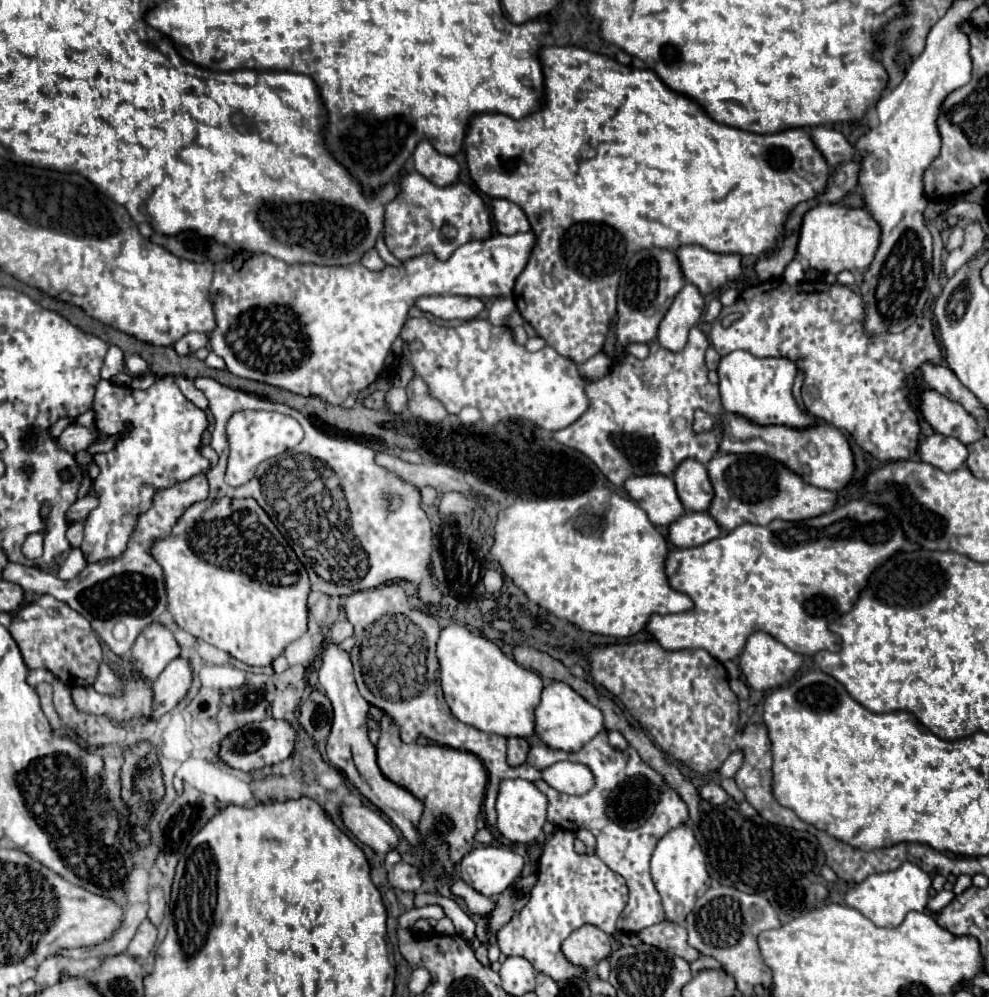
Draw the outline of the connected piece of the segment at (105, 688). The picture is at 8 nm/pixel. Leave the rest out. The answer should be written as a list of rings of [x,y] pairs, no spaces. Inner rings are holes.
[[[105,662],[99,664],[93,688],[97,692],[119,692],[119,678],[113,674],[113,670]]]

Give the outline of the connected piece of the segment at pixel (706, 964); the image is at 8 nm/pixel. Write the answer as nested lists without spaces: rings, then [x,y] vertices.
[[[701,956],[699,960],[691,962],[691,970],[693,970],[693,974],[697,974],[697,972],[701,972],[701,970],[707,970],[707,968],[719,968],[717,960],[715,960],[715,958],[709,958],[709,956]]]

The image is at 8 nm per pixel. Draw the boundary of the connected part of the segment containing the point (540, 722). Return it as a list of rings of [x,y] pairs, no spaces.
[[[551,682],[543,688],[541,702],[535,708],[535,734],[551,748],[561,748],[565,752],[575,752],[587,744],[587,740],[595,738],[603,730],[603,714],[599,708],[589,704],[583,696],[579,696],[565,682]]]

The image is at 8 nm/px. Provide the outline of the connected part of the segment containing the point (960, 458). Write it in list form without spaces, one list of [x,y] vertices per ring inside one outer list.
[[[933,434],[925,438],[925,442],[919,446],[919,452],[923,462],[933,464],[943,472],[953,472],[961,468],[969,456],[965,444],[961,444],[957,438],[949,438],[943,434]]]

